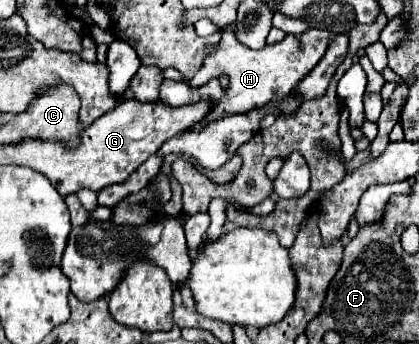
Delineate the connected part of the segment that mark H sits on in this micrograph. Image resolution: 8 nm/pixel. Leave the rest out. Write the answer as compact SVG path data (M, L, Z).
M309 29L305 33L285 35L285 39L273 45L265 45L261 51L255 51L237 43L235 35L223 31L217 53L209 55L203 61L201 69L195 73L195 77L189 81L191 87L199 87L209 83L213 77L219 77L221 73L229 75L227 97L213 101L213 109L205 117L205 121L211 121L223 115L233 115L233 113L247 113L251 109L265 107L273 99L283 99L321 61L321 57L327 51L327 45L329 45L329 31L325 29Z

